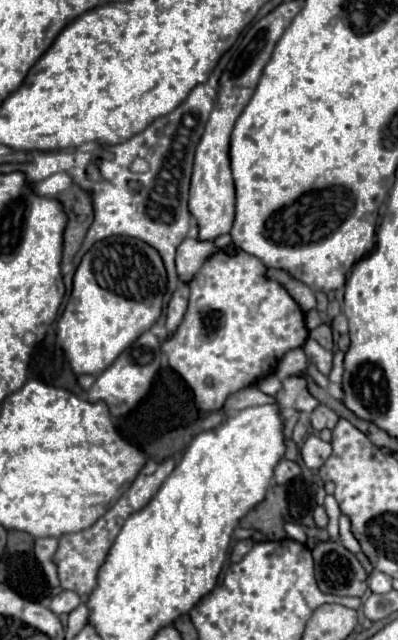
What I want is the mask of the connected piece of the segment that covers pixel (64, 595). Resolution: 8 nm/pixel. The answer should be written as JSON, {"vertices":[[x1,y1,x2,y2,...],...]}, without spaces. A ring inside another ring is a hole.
{"vertices":[[64,590,64,592,60,592,58,596,54,596,54,598,50,600,50,610,52,610,54,614,64,614,64,612,68,614,68,612,72,612,78,604,80,604,80,596,74,594,74,592]]}

